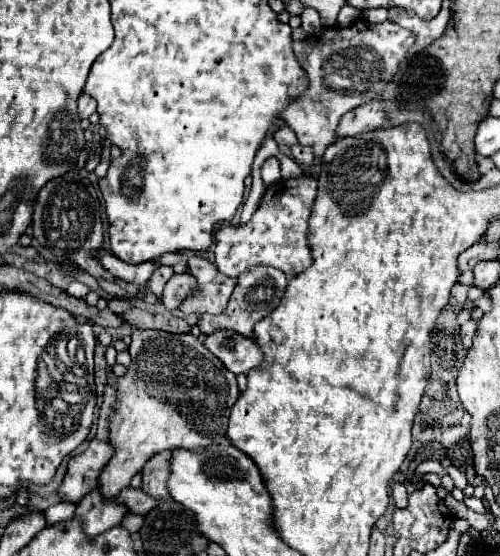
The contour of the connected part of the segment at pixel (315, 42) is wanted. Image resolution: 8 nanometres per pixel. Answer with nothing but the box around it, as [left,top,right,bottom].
[279,19,413,159]

